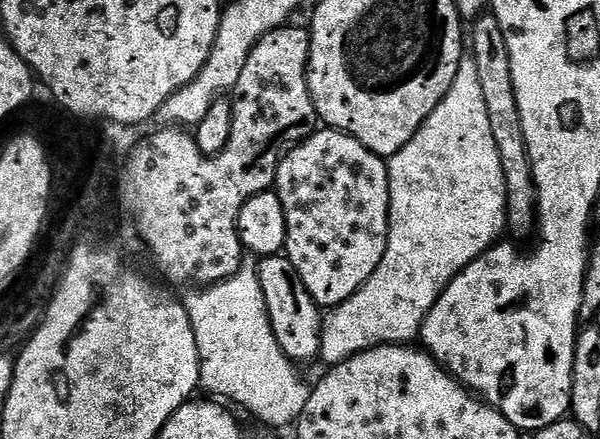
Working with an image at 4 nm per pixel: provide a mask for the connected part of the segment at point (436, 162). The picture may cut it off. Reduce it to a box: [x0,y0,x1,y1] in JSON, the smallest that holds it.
[317,57,507,367]

